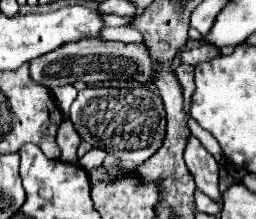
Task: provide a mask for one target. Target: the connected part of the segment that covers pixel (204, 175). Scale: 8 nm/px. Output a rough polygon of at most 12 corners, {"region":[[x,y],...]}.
{"region":[[190,134],[184,160],[196,186],[220,202],[218,162]]}

